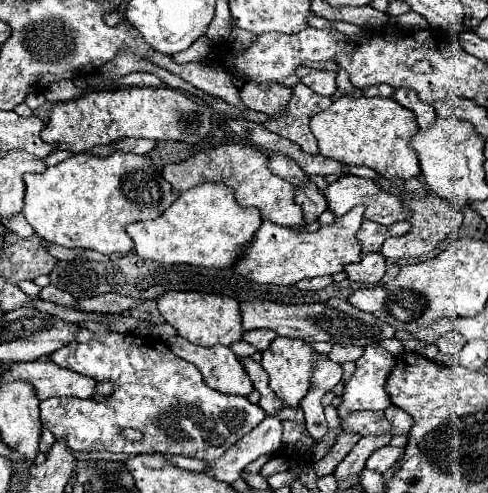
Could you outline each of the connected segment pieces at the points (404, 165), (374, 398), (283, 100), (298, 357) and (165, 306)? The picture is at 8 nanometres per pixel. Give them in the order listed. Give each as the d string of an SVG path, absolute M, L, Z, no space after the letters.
M342 96L328 110L316 114L310 120L312 134L318 140L318 152L326 158L358 164L376 170L382 178L414 178L420 174L418 154L408 146L412 136L418 132L416 118L410 110L400 106L392 98L350 98Z
M368 346L364 356L356 362L352 380L344 386L342 404L337 412L346 418L354 410L386 410L390 398L384 390L386 378L394 368L394 356L380 346Z
M246 82L244 88L240 90L240 98L242 102L256 110L256 112L264 112L264 114L276 114L282 108L286 108L288 100L292 98L292 88L282 86L282 84L274 84L274 86L258 86L258 82Z
M278 336L264 352L262 352L262 366L270 376L270 388L278 394L278 398L284 400L286 406L298 406L300 400L306 396L310 388L310 378L314 374L314 362L318 358L318 352L312 348L312 344L300 340L300 338L286 338Z
M166 292L158 298L158 310L166 318L170 326L178 330L178 334L192 344L214 346L214 344L234 344L242 340L242 318L240 306L230 296L218 294L200 294L200 292Z

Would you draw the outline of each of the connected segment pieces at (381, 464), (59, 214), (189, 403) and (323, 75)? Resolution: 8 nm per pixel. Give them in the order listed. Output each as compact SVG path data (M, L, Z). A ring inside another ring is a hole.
M382 446L378 448L368 460L366 460L366 468L384 474L388 468L392 468L404 454L404 448L394 448L394 446Z
M120 150L112 152L106 158L92 156L88 152L74 154L68 160L52 168L46 168L46 172L42 174L24 174L24 184L26 184L26 194L24 194L22 214L32 224L36 234L58 246L90 248L102 254L132 250L134 244L126 232L126 224L156 218L176 200L172 186L162 178L162 174L156 170L156 166L148 156L120 152Z
M96 332L88 344L70 342L52 352L50 360L98 382L114 382L114 393L104 402L94 398L42 400L42 424L56 438L66 438L66 444L74 452L162 452L214 462L266 416L264 410L252 404L246 396L222 394L210 388L194 364L174 356L166 342L158 338L146 340L134 334ZM126 426L140 430L144 438L140 442L126 442L122 436Z
M318 70L302 78L302 82L320 96L332 96L336 92L336 74L330 70Z

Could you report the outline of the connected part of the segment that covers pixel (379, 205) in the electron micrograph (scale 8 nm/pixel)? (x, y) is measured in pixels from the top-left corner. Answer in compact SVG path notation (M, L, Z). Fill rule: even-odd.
M340 176L336 182L328 184L324 196L334 216L342 216L350 208L362 204L366 206L364 218L372 222L390 226L398 220L406 220L406 210L402 210L402 200L398 196L382 192L376 182L360 176Z

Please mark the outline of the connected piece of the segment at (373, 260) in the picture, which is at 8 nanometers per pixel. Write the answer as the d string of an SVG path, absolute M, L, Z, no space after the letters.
M380 252L362 254L362 260L356 264L346 266L346 274L350 280L378 284L384 276L384 256Z

